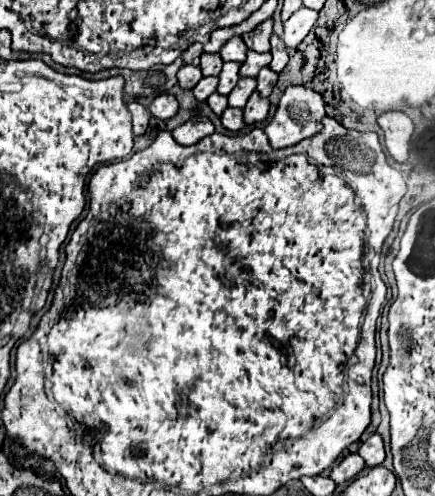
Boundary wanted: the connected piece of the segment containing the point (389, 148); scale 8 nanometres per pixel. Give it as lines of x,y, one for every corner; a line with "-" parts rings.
390,111
378,117
378,125
384,131
384,149
390,155
390,159
394,159
396,163
404,163
412,147
412,119
402,111

